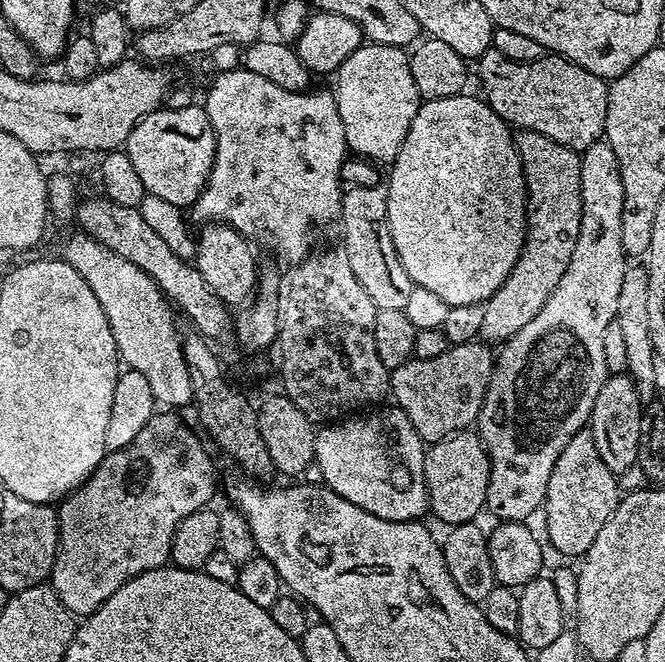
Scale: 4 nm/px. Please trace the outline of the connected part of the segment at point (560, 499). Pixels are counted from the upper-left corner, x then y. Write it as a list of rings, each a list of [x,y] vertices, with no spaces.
[[[591,430],[574,434],[574,438],[566,442],[566,450],[562,450],[558,462],[554,462],[554,474],[550,474],[550,486],[546,486],[542,509],[547,541],[564,558],[580,558],[590,550],[594,538],[598,538],[598,530],[606,526],[606,518],[614,514],[620,501],[622,488],[616,485],[616,480],[617,473],[612,472],[610,466],[602,462],[602,454],[598,454]]]

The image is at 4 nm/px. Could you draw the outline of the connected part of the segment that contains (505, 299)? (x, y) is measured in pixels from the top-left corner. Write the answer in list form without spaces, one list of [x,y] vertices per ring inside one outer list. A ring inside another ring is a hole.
[[[520,130],[515,133],[515,138],[526,193],[524,245],[506,282],[502,282],[502,286],[498,286],[492,297],[483,303],[480,336],[492,346],[503,345],[505,340],[514,338],[514,334],[518,334],[518,330],[546,306],[546,298],[554,294],[554,286],[558,286],[562,274],[566,274],[566,266],[570,266],[574,242],[578,242],[578,226],[582,222],[580,152],[537,132]]]

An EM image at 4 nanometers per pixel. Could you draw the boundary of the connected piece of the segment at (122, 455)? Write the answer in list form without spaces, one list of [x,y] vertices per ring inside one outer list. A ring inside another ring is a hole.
[[[172,410],[157,411],[156,415],[150,418],[150,422],[146,422],[146,426],[142,426],[141,432],[135,436],[134,442],[130,442],[130,446],[117,452],[108,452],[104,461],[92,471],[88,483],[81,484],[76,491],[65,496],[59,505],[60,548],[56,552],[56,561],[52,567],[50,583],[53,590],[58,594],[62,606],[66,606],[66,610],[71,612],[73,617],[83,618],[94,614],[94,610],[98,610],[98,606],[102,606],[102,602],[106,602],[106,598],[110,598],[110,594],[114,594],[114,590],[122,587],[127,580],[134,579],[138,574],[146,574],[146,570],[165,567],[172,558],[174,530],[178,530],[178,522],[182,522],[182,518],[187,518],[189,514],[194,514],[194,510],[202,510],[213,503],[212,495],[216,492],[216,464],[212,461],[207,446],[176,416],[179,415]]]

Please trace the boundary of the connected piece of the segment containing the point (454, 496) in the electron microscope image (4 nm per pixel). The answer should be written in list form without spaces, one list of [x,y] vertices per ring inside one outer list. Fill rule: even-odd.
[[[465,430],[448,436],[445,440],[435,441],[424,453],[424,474],[431,515],[436,515],[444,526],[475,521],[476,515],[485,511],[490,462],[488,451],[484,449],[484,443],[475,431]]]

